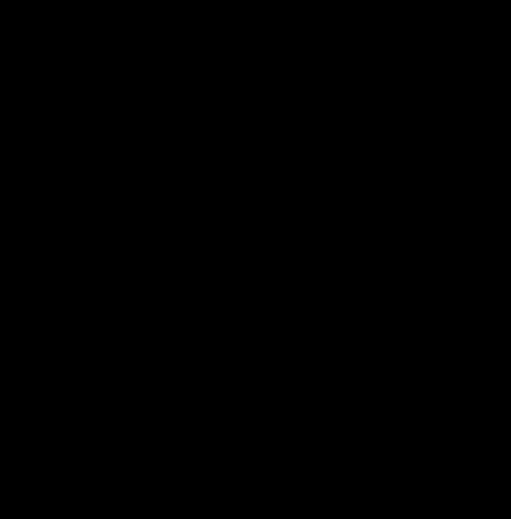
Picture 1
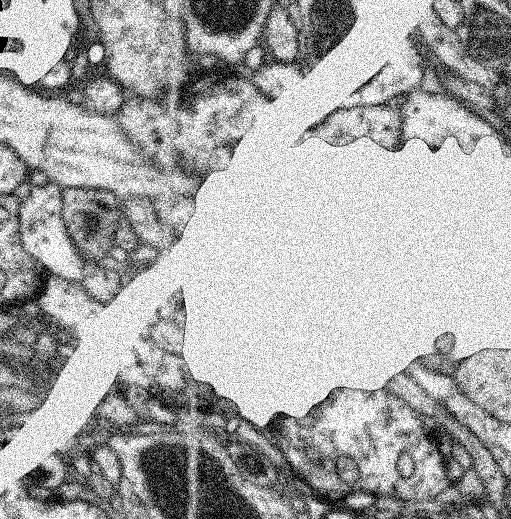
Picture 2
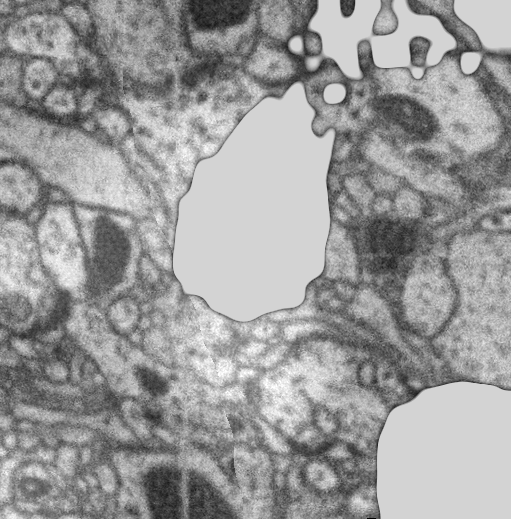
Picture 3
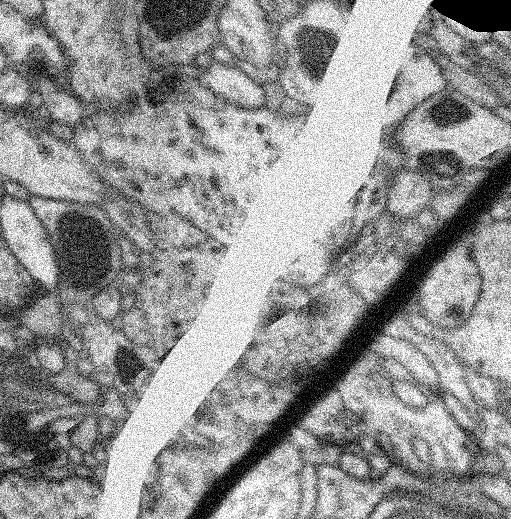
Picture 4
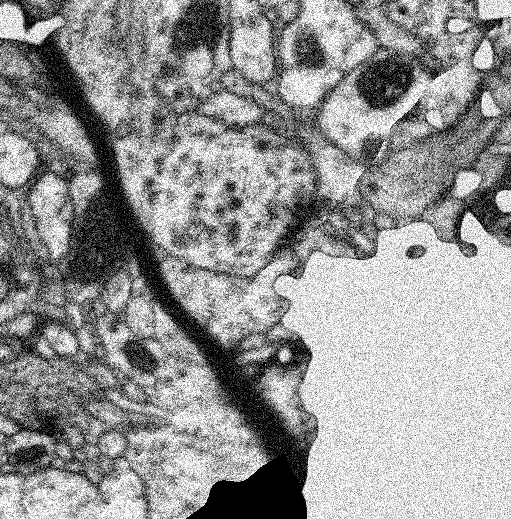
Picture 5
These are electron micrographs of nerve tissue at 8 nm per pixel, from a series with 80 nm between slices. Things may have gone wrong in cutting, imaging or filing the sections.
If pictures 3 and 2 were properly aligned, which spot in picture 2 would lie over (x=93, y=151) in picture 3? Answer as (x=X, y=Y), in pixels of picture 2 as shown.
(x=79, y=127)

